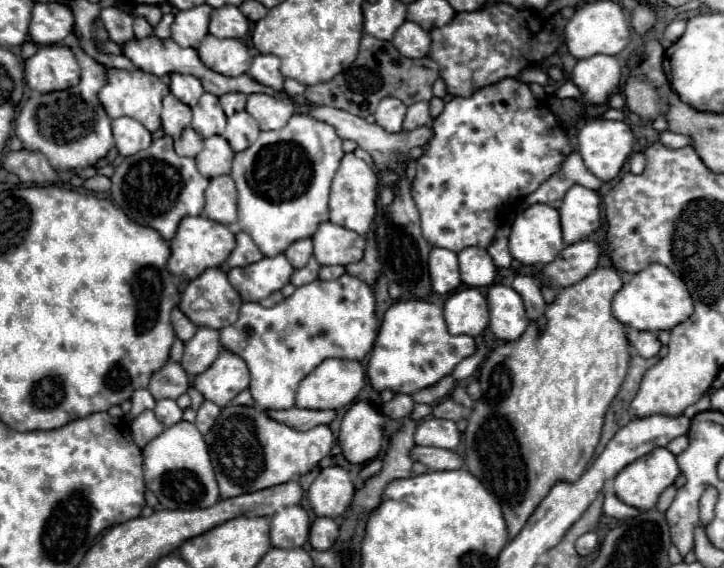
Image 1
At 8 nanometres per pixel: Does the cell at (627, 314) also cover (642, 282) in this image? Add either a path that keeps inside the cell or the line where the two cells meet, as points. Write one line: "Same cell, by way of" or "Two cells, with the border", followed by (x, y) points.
Same cell, by way of (637, 297)

